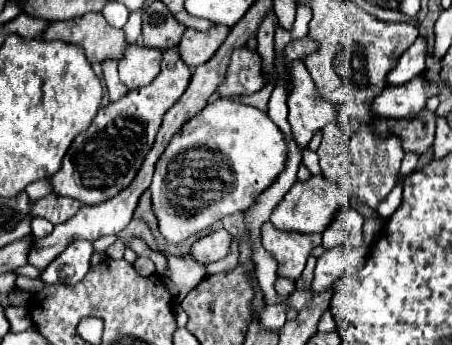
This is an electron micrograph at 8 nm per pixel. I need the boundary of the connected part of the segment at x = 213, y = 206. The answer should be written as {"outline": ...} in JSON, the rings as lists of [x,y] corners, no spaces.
{"outline":[[[223,97],[209,103],[171,137],[155,165],[151,203],[159,233],[179,245],[215,221],[245,211],[285,169],[285,159],[285,137],[267,113]]]}

